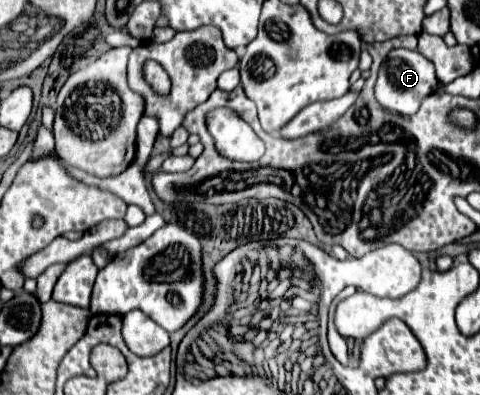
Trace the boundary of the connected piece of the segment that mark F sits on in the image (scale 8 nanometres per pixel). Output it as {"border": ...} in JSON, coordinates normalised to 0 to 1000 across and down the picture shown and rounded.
{"border":[[[819,124],[790,170],[790,195],[781,210],[781,251],[810,281],[823,281],[835,291],[860,291],[869,286],[877,251],[890,246],[894,235],[906,235],[910,220],[915,220],[915,205],[906,195],[906,175],[894,149],[877,144],[873,129]]]}

